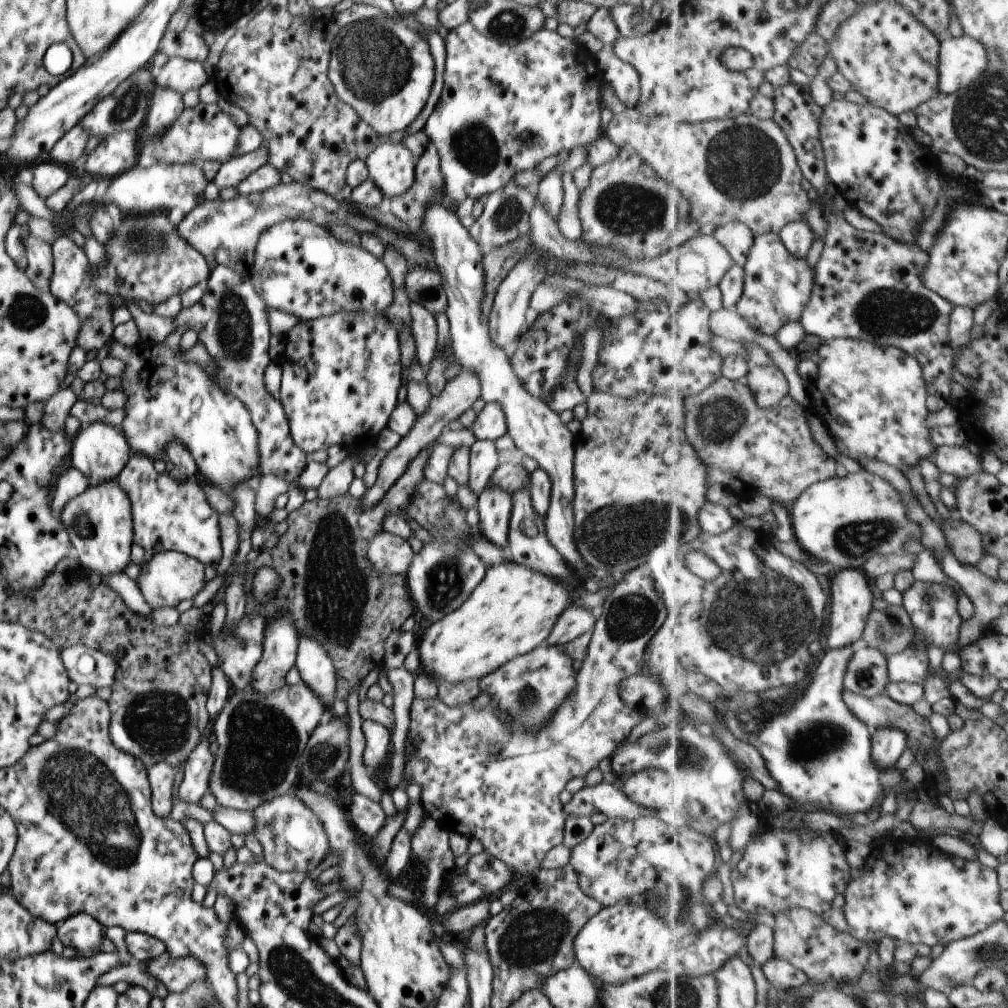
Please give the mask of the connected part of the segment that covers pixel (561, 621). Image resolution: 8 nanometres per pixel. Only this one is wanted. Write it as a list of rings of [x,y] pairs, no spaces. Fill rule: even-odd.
[[[569,605],[553,623],[546,636],[544,645],[564,645],[575,637],[581,636],[594,625],[595,618],[581,607]]]

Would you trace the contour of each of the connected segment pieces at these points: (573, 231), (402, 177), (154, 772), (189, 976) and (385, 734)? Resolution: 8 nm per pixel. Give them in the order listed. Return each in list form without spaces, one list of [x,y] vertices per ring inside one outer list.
[[[570,173],[560,176],[562,186],[562,205],[556,216],[557,230],[570,241],[581,238],[582,228],[578,217],[578,200],[580,191],[574,185]]]
[[[379,137],[378,145],[364,160],[368,177],[383,198],[397,198],[409,190],[414,179],[413,157],[401,142],[390,143]]]
[[[158,762],[146,770],[150,788],[150,803],[153,814],[159,818],[169,817],[171,810],[171,787],[173,786],[173,767]]]
[[[167,953],[145,962],[146,970],[163,982],[169,993],[183,992],[190,983],[207,980],[205,965],[191,957],[172,959]]]
[[[362,719],[360,725],[365,740],[362,761],[372,772],[389,753],[390,730],[371,719]]]

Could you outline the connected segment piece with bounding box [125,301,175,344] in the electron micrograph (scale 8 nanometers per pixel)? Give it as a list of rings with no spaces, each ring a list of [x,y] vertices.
[[[125,301],[125,308],[130,312],[137,330],[140,332],[139,339],[149,339],[155,344],[160,343],[174,330],[172,319],[157,316],[155,313],[143,313],[133,301]]]

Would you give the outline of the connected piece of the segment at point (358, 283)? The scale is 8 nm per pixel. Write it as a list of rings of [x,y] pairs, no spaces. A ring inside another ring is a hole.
[[[283,219],[259,235],[250,281],[265,306],[294,314],[301,321],[312,321],[340,312],[377,313],[393,300],[392,280],[380,259],[360,246],[339,242],[327,229],[305,219]]]

